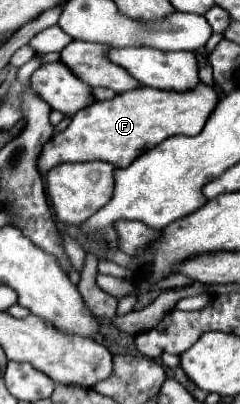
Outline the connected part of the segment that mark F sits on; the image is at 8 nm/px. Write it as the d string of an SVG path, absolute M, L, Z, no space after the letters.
M198 85L192 93L162 93L158 89L142 87L116 95L110 101L94 101L90 107L78 111L70 125L54 133L44 145L38 159L38 171L44 175L58 163L74 161L106 161L114 167L128 167L140 153L162 143L170 135L196 135L202 131L206 117L214 111L220 95L216 87Z

